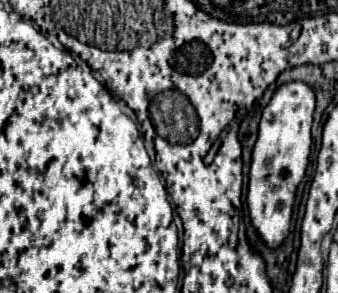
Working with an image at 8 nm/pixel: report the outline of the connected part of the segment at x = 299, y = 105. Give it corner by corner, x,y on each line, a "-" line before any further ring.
286,83
280,89
276,89
272,101
268,103
260,119
258,141
252,151
252,165
248,173
248,209
256,231
260,233
262,241
270,247
278,247
288,235
296,189
308,167
314,103
314,93
306,83

